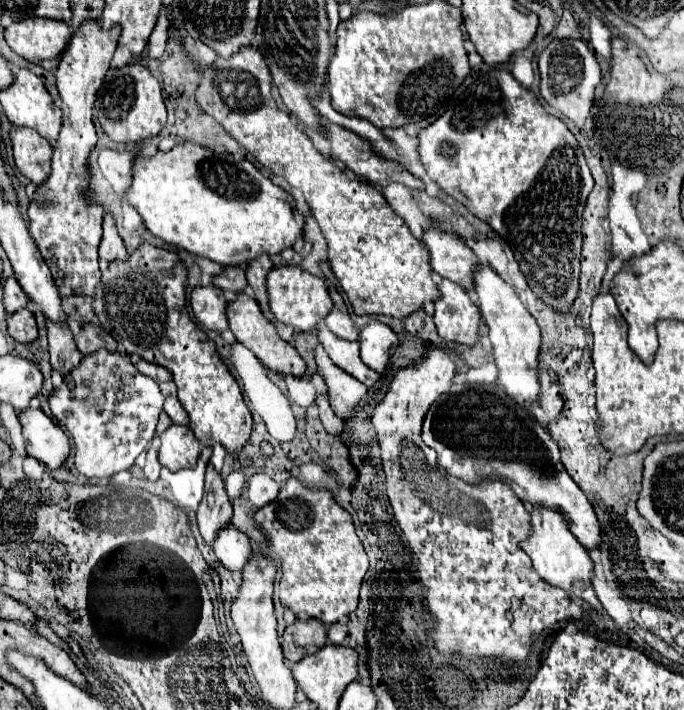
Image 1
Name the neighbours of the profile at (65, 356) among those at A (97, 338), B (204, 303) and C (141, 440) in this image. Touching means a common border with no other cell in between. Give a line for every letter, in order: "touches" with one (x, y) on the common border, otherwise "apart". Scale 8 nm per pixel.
A: touches (77, 346)
B: apart
C: touches (74, 366)

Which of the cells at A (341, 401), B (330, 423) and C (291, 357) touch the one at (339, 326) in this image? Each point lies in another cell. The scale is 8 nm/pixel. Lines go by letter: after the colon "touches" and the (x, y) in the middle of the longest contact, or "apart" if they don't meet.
A: apart
B: apart
C: apart

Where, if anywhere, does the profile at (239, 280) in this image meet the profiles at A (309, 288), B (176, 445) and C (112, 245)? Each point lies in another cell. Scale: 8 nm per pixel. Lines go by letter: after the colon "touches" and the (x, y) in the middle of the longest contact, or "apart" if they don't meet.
A: apart
B: apart
C: apart

